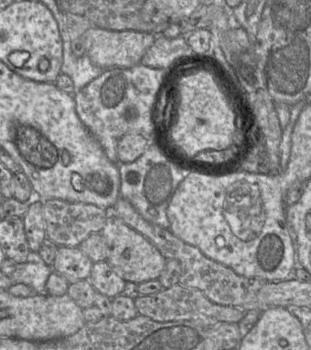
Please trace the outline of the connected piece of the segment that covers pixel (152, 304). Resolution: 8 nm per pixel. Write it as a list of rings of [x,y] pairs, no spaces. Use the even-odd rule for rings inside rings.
[[[175,284],[170,288],[147,295],[138,296],[134,304],[139,315],[146,316],[156,322],[191,321],[202,327],[212,327],[220,323],[238,324],[245,315],[242,309],[218,305],[209,300],[202,291],[196,288]]]

